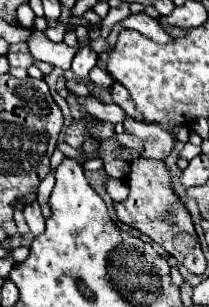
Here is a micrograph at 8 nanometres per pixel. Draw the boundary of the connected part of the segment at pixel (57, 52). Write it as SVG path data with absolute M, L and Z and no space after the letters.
M33 32L33 36L29 38L29 48L31 48L31 54L33 54L33 38L39 38L37 44L35 44L35 52L37 52L37 58L43 60L43 62L49 62L61 70L69 70L71 66L71 60L75 56L75 52L79 50L79 44L77 46L69 46L65 42L59 42L59 44L53 44L51 40L47 40L41 32Z

